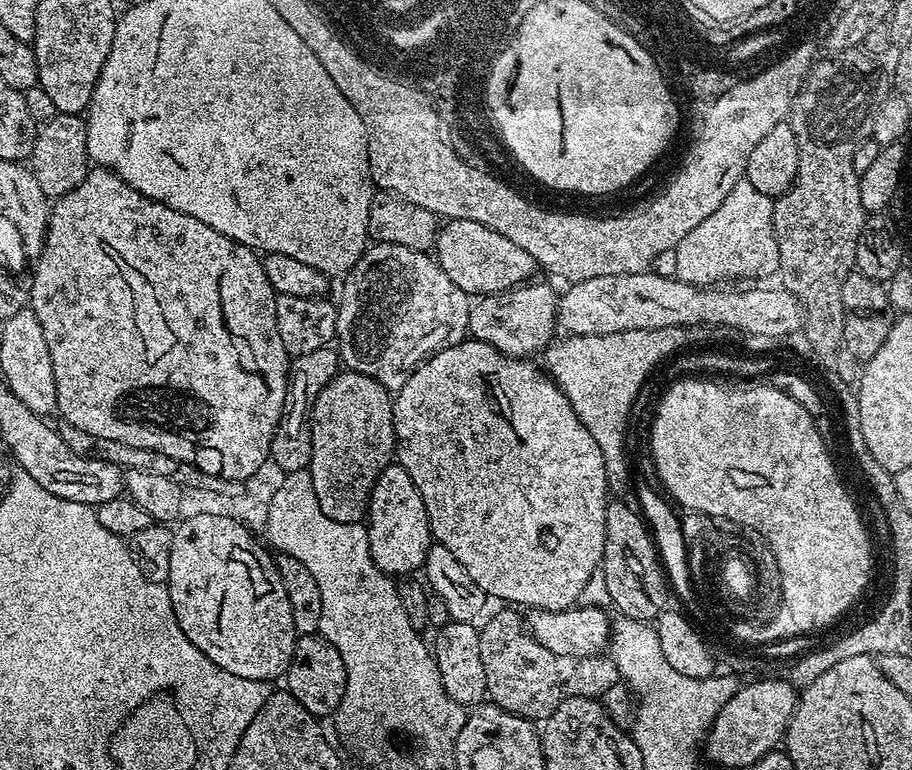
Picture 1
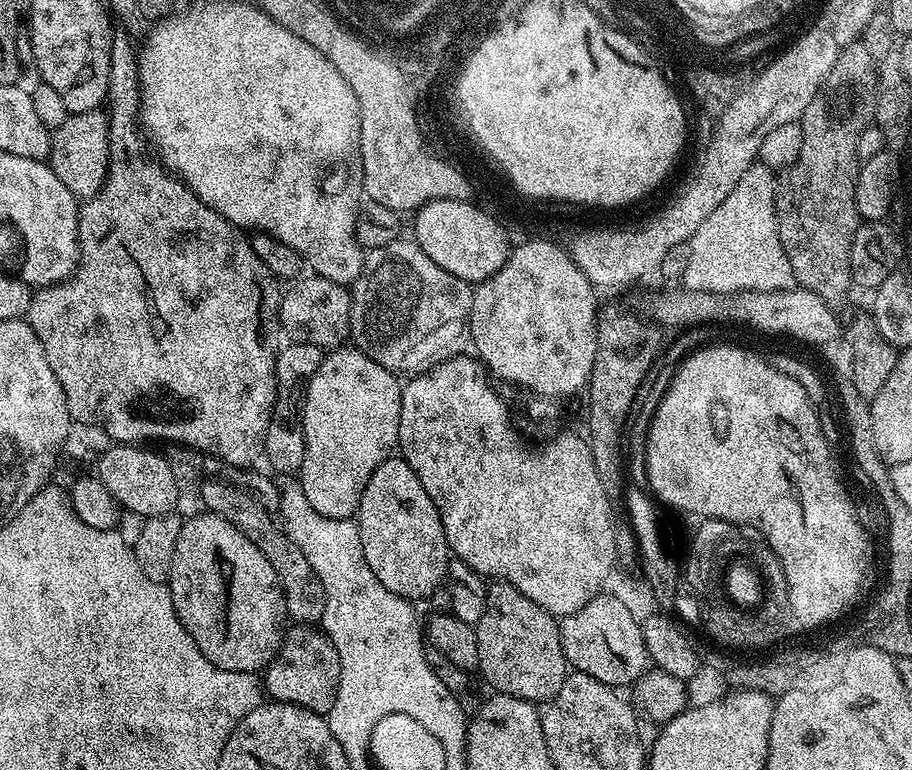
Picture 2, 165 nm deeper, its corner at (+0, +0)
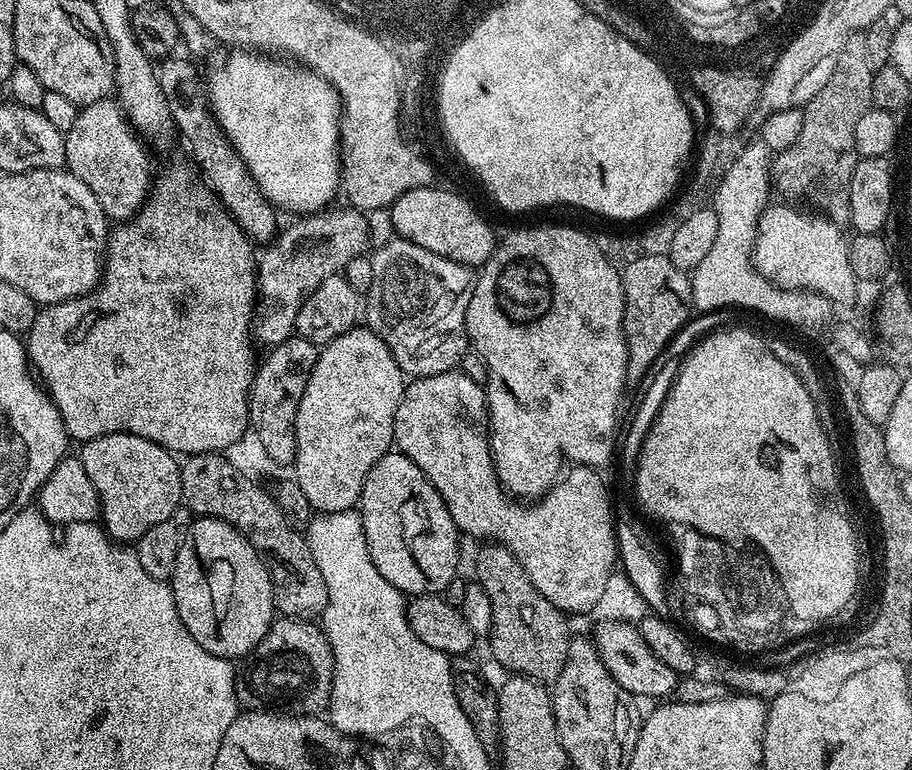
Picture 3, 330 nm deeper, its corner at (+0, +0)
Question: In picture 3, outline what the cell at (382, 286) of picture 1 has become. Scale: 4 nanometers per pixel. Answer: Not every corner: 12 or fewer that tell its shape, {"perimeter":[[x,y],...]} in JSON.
{"perimeter":[[403,238],[370,256],[367,327],[405,377],[470,348],[473,269]]}

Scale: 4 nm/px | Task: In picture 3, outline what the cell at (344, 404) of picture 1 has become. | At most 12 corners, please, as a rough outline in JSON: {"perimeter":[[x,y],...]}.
{"perimeter":[[353,326],[317,353],[296,415],[309,509],[359,505],[405,387]]}

